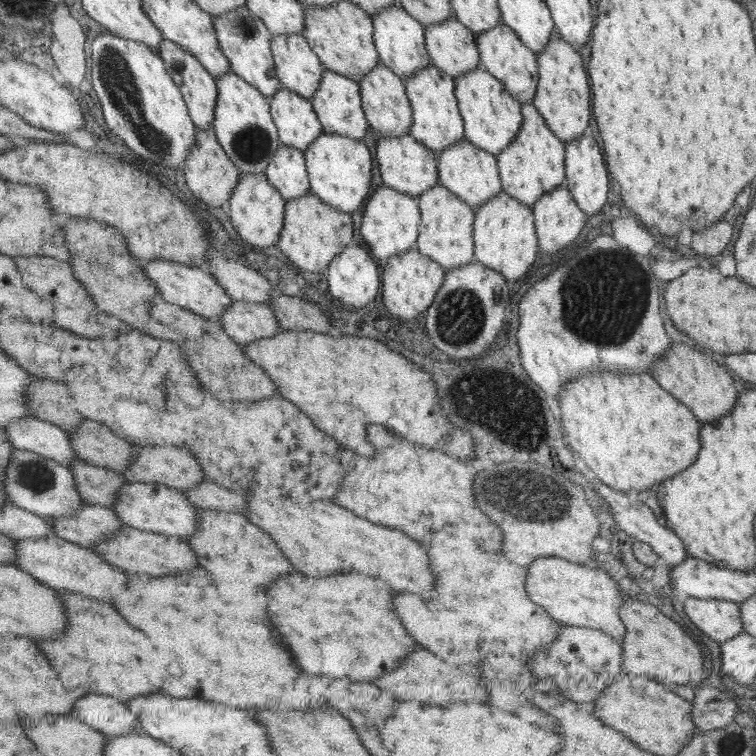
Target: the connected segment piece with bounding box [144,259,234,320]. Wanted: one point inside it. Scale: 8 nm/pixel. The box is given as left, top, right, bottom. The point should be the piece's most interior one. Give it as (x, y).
(191, 287)

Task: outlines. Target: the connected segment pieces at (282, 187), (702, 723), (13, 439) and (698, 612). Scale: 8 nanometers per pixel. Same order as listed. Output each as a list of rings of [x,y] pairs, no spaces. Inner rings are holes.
[[[283,144],[264,173],[286,202],[301,199],[312,189],[305,153],[297,148]]]
[[[710,686],[701,687],[695,691],[692,700],[692,720],[698,730],[712,731],[732,724],[742,709],[728,692]]]
[[[29,415],[9,424],[4,430],[14,449],[36,452],[66,467],[78,457],[69,434],[51,422]]]
[[[688,597],[683,605],[688,614],[686,618],[718,643],[730,640],[744,631],[739,603]]]

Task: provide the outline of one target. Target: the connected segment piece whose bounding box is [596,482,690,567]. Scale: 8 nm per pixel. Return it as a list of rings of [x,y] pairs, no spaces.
[[[600,484],[596,486],[598,494],[602,494],[602,498],[612,506],[612,512],[614,512],[614,518],[616,518],[616,524],[629,534],[635,537],[638,541],[649,544],[657,553],[659,557],[666,560],[667,564],[672,566],[678,566],[683,560],[686,560],[690,554],[687,553],[686,547],[684,546],[683,540],[672,530],[666,527],[664,524],[658,522],[656,514],[648,507],[644,506],[642,502],[630,502],[626,496],[622,494],[616,494],[612,492],[608,486]]]

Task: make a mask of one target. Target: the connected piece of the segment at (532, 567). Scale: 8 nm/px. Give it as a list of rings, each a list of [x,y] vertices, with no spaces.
[[[556,557],[536,559],[527,568],[530,574],[525,584],[530,588],[530,598],[542,605],[554,620],[562,625],[599,630],[622,642],[626,627],[621,619],[621,606],[630,597],[607,571],[593,564],[578,565]]]

